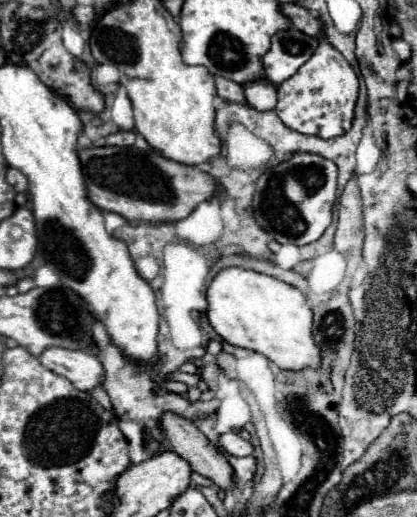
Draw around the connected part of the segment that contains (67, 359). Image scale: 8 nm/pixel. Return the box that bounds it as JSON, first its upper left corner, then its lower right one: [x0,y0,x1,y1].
[38,347,104,393]

